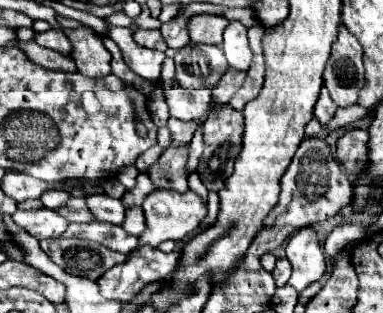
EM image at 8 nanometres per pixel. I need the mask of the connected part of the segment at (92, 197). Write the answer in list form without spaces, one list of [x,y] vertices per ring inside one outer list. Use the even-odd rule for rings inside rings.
[[[88,194],[86,202],[88,202],[88,208],[94,212],[96,220],[118,226],[124,222],[126,210],[120,199],[110,198],[106,194]]]

